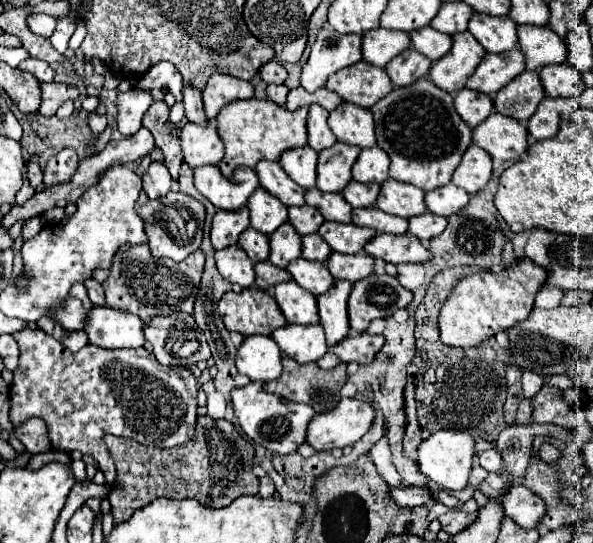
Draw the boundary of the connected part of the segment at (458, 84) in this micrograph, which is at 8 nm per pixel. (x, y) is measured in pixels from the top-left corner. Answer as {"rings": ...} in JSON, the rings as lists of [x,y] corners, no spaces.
{"rings":[[[464,31],[452,37],[452,49],[430,67],[430,79],[436,87],[456,93],[464,87],[466,79],[474,73],[476,65],[484,57],[484,47]]]}

